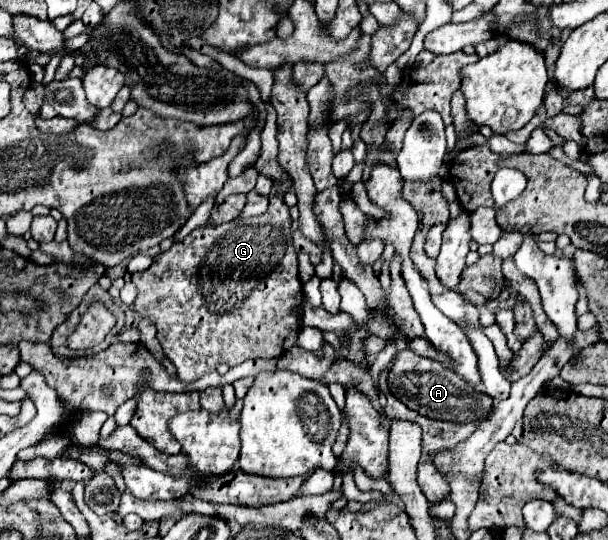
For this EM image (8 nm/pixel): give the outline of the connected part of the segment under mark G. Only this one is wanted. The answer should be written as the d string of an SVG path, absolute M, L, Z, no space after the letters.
M277 185L269 193L269 209L259 217L235 219L215 227L199 227L185 241L173 243L165 253L159 253L153 265L143 273L133 273L133 283L139 289L135 309L141 317L153 321L157 337L169 361L177 367L177 375L185 385L215 371L221 363L237 365L257 357L281 357L297 345L301 331L301 293L303 285L297 271L297 251L291 239L291 215Z

